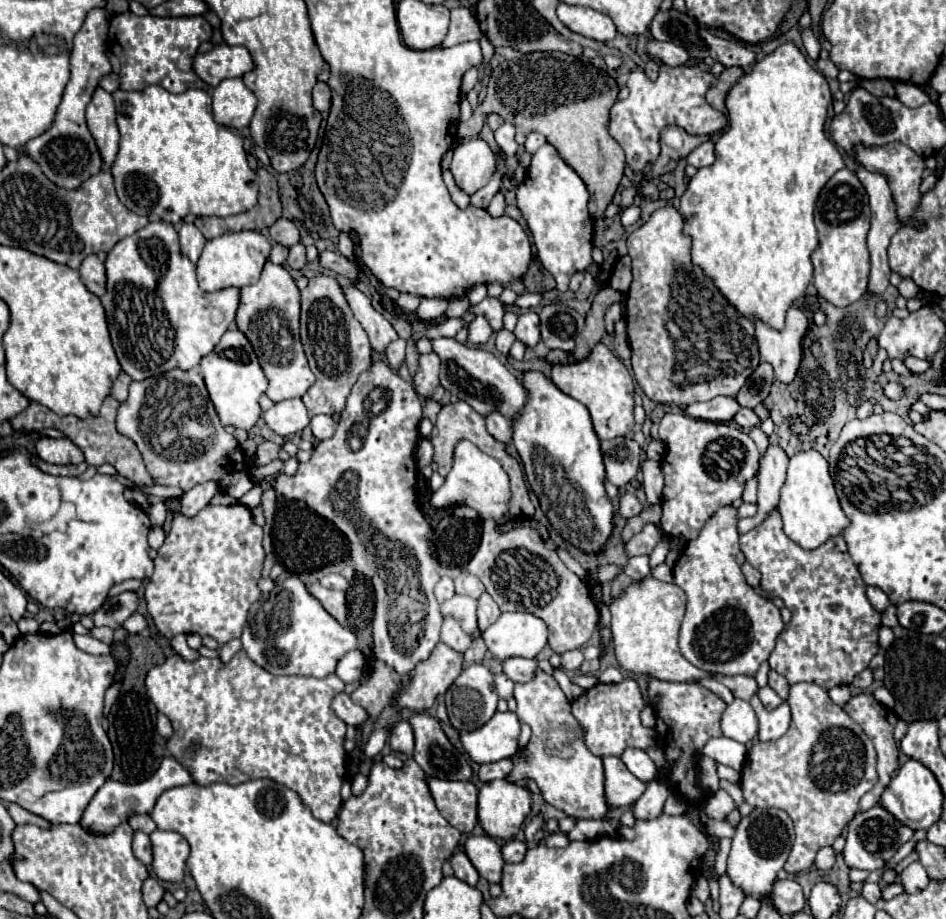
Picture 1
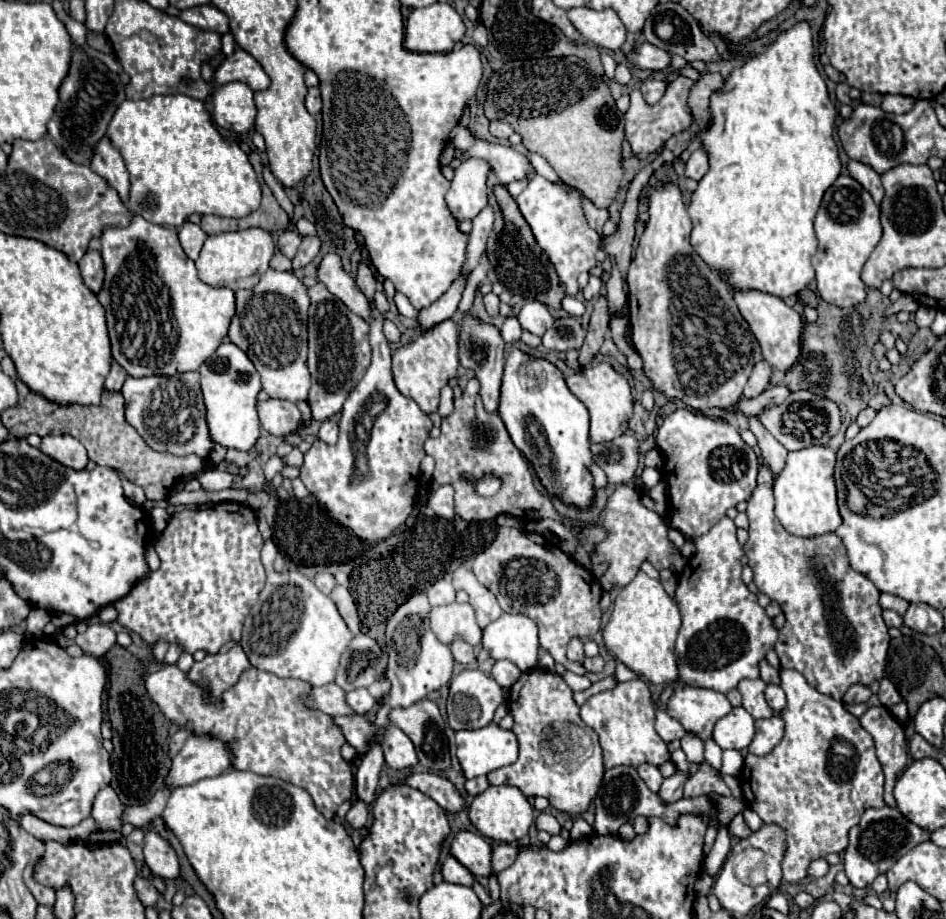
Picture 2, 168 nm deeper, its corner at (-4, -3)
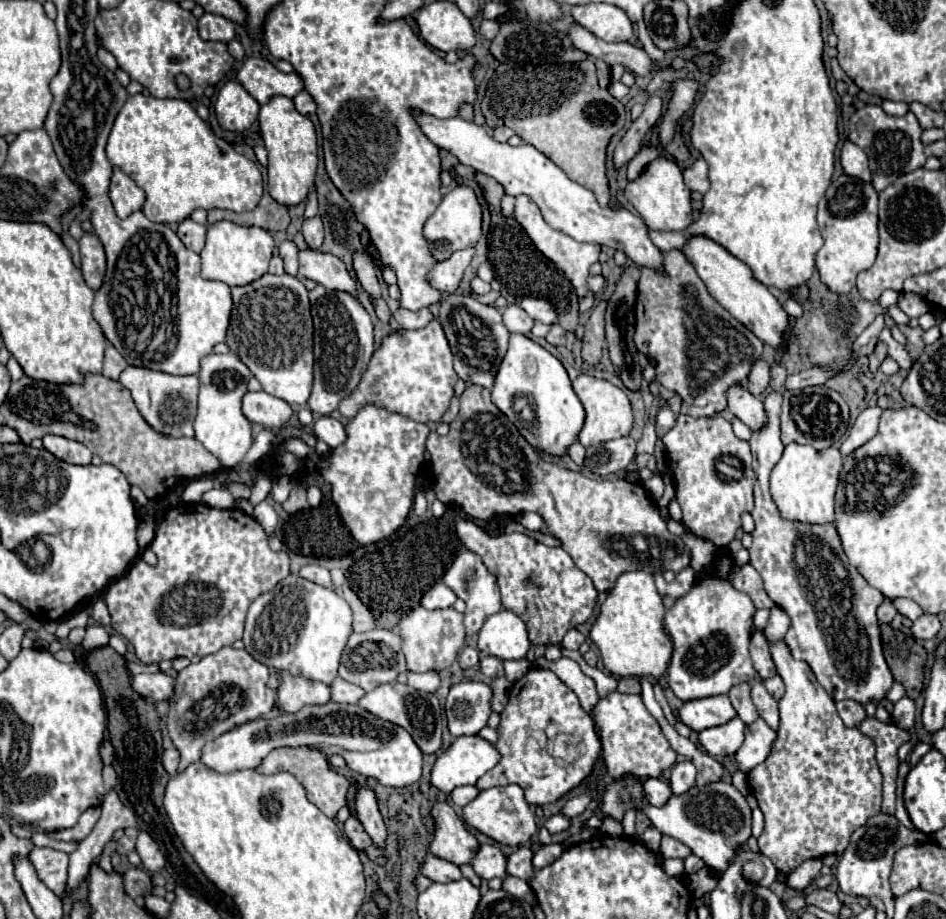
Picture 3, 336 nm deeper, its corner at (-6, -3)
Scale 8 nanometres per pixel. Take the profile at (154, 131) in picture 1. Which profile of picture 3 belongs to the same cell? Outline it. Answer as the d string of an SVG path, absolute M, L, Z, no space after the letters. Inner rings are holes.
M141 93L129 95L109 133L107 159L145 191L147 199L143 213L147 219L157 223L181 223L195 209L219 207L237 213L251 211L257 207L263 195L263 177L259 167L251 159L235 153L227 141L219 139L211 129L207 129L207 123L183 99L155 99Z

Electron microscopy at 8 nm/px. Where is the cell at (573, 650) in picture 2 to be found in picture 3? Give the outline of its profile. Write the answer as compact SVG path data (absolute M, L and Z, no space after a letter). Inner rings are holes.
M569 629L569 631L565 633L561 645L563 645L565 649L577 649L583 641L585 641L585 635L581 635L577 629Z

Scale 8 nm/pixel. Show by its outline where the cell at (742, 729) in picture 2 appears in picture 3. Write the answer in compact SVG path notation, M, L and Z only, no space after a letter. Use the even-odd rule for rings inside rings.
M739 717L731 719L721 727L699 731L699 737L697 737L701 749L711 757L733 755L737 747L741 747L741 739L745 739L745 723Z

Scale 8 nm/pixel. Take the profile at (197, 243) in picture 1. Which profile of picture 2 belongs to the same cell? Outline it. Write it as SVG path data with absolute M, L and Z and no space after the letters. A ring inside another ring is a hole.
M189 221L183 223L183 227L179 229L179 241L181 241L181 247L185 251L185 255L193 261L199 259L199 253L201 253L201 247L205 243L207 235L205 231L199 227L199 225L193 225Z

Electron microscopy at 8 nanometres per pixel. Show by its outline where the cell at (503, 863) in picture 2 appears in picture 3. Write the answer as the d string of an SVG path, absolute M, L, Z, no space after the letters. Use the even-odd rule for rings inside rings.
M479 845L479 849L473 855L471 867L485 881L493 877L501 877L501 879L505 877L505 857L501 849L495 845Z

